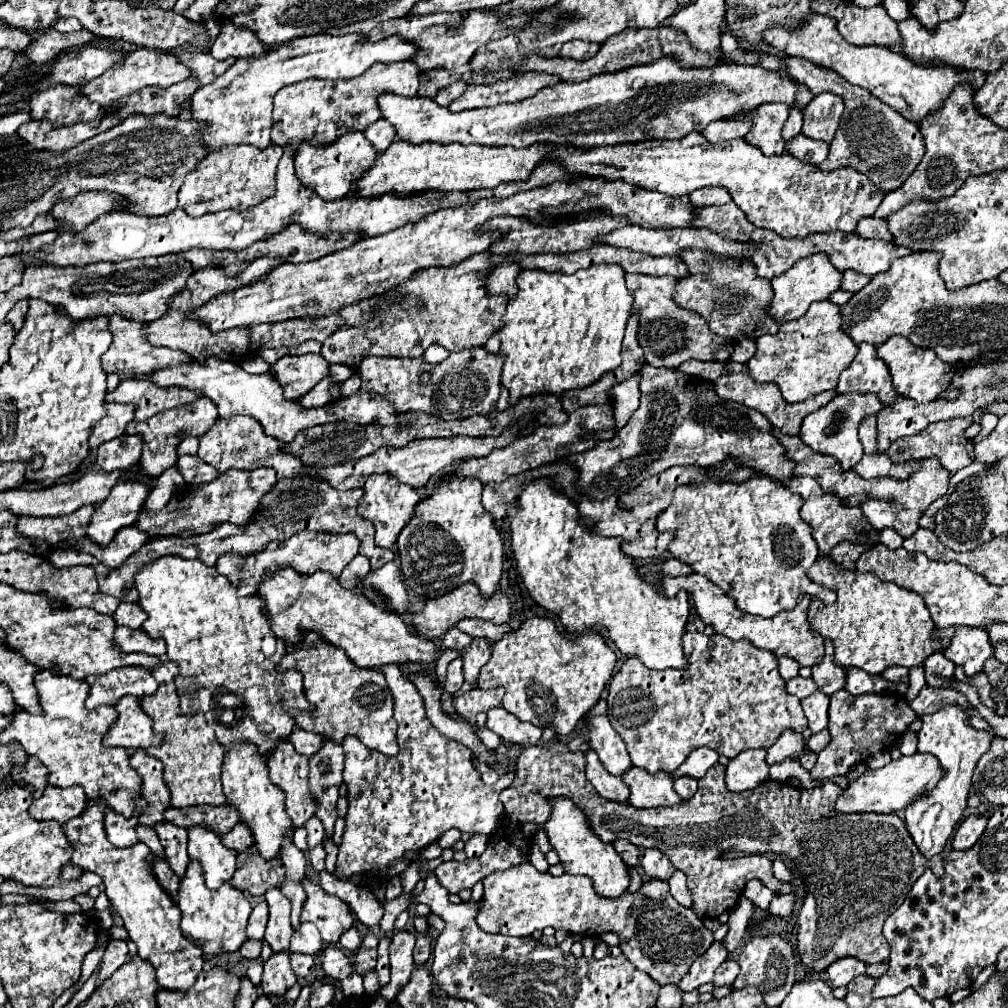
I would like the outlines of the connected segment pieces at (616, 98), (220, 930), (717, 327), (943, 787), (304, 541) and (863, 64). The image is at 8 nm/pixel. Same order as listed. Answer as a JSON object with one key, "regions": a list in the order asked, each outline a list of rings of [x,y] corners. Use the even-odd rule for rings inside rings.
{"regions":[[[[663,57],[651,65],[595,75],[581,83],[557,83],[519,103],[451,113],[433,99],[383,93],[379,97],[379,111],[397,129],[397,137],[409,143],[433,141],[447,145],[459,141],[463,145],[479,143],[491,147],[569,143],[579,149],[593,149],[645,139],[683,139],[687,133],[703,131],[711,121],[733,117],[743,109],[773,101],[803,109],[813,97],[803,83],[763,67],[723,63],[707,69],[683,69],[669,57]]],[[[191,861],[187,867],[185,877],[179,885],[179,909],[183,913],[181,929],[183,935],[201,947],[205,959],[211,959],[219,953],[235,953],[247,939],[245,927],[251,913],[251,903],[239,889],[233,889],[229,883],[225,883],[221,889],[211,891],[207,889],[203,881],[203,873],[199,869],[197,861]]],[[[687,251],[679,259],[687,263],[689,275],[677,279],[673,301],[677,301],[677,305],[683,309],[699,313],[709,323],[709,329],[713,333],[731,339],[737,339],[741,335],[757,339],[779,329],[779,323],[765,313],[765,307],[773,299],[771,283],[755,277],[753,263],[739,261],[739,265],[735,265],[735,261],[715,261],[715,257],[707,257],[707,253],[699,251]]],[[[947,705],[945,709],[941,709],[933,715],[923,715],[921,719],[923,719],[923,727],[917,733],[919,751],[935,755],[939,759],[945,775],[941,777],[939,785],[935,785],[935,789],[931,789],[931,793],[925,793],[919,801],[913,801],[905,809],[905,825],[907,825],[909,835],[913,837],[915,845],[919,847],[919,851],[927,859],[931,859],[933,855],[939,855],[945,849],[955,825],[961,821],[961,817],[967,809],[971,775],[973,775],[973,769],[975,769],[979,757],[989,751],[991,733],[969,727],[967,709],[963,709],[961,705]],[[931,809],[939,809],[939,811],[929,821],[923,821],[925,813]]],[[[303,531],[285,541],[279,541],[279,543],[273,541],[259,553],[249,553],[249,555],[225,553],[223,557],[219,557],[215,567],[231,581],[231,585],[235,585],[241,597],[247,597],[247,595],[259,595],[259,581],[263,581],[263,573],[275,573],[277,567],[279,569],[291,567],[301,575],[311,575],[315,571],[329,571],[333,577],[339,577],[341,571],[353,561],[357,553],[359,553],[359,539],[353,533],[331,535],[331,533]]],[[[811,13],[811,17],[803,21],[799,29],[783,29],[781,25],[775,25],[767,29],[763,41],[775,47],[779,53],[805,57],[815,65],[837,71],[845,81],[865,87],[873,97],[881,99],[913,123],[919,123],[929,111],[941,107],[943,99],[947,99],[955,85],[969,81],[973,83],[973,89],[979,89],[985,83],[985,73],[981,71],[959,71],[953,67],[919,67],[887,47],[853,47],[839,35],[835,19],[827,15]]]]}

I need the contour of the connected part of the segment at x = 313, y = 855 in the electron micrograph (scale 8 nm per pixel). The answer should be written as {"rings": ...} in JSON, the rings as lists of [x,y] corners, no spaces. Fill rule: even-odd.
{"rings":[[[317,845],[315,849],[309,851],[309,861],[317,873],[321,873],[325,869],[325,857],[327,857],[327,853],[325,853],[323,845]]]}

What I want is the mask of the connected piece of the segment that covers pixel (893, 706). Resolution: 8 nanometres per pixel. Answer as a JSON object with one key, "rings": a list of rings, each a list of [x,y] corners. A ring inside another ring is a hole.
{"rings":[[[845,689],[831,695],[829,705],[829,733],[831,743],[819,753],[817,765],[809,771],[813,781],[825,781],[837,775],[847,775],[855,765],[865,763],[873,753],[891,749],[907,727],[917,719],[903,695],[851,695]]]}

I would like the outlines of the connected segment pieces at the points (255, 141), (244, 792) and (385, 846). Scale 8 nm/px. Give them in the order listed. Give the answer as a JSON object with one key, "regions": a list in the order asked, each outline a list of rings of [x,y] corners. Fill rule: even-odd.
{"regions":[[[[319,33],[313,37],[293,39],[289,43],[277,45],[267,51],[267,55],[253,59],[243,57],[237,59],[221,77],[211,81],[209,85],[199,87],[191,99],[191,119],[197,123],[205,123],[207,131],[201,135],[203,147],[213,151],[221,145],[255,145],[265,149],[271,139],[269,131],[273,125],[273,95],[285,85],[299,83],[305,79],[351,79],[359,73],[365,73],[373,63],[395,63],[407,61],[415,53],[415,45],[401,41],[399,37],[387,37],[377,43],[363,41],[357,33],[333,37],[327,33]]],[[[233,745],[227,749],[225,763],[223,763],[223,793],[235,809],[239,811],[239,819],[247,821],[251,829],[255,847],[263,859],[275,859],[281,855],[281,843],[287,835],[293,835],[295,825],[285,813],[285,797],[279,787],[275,787],[269,779],[267,763],[261,759],[255,745]]],[[[385,665],[381,667],[385,673],[387,685],[391,689],[393,701],[395,701],[395,721],[399,723],[397,731],[397,743],[401,747],[401,753],[395,757],[385,757],[375,751],[365,749],[365,745],[357,737],[347,737],[343,743],[345,751],[345,771],[343,779],[347,783],[347,799],[349,799],[349,811],[345,815],[345,833],[343,833],[343,845],[339,847],[337,857],[337,871],[335,877],[347,881],[351,875],[361,875],[365,883],[375,883],[383,877],[385,869],[391,861],[403,857],[405,851],[419,851],[427,845],[435,843],[437,837],[441,837],[447,829],[459,829],[463,833],[483,833],[491,835],[503,817],[503,809],[499,799],[499,793],[509,787],[515,778],[515,769],[511,768],[502,775],[496,783],[497,791],[493,787],[483,785],[479,771],[473,767],[473,753],[463,743],[453,741],[449,737],[443,737],[427,719],[423,697],[415,689],[415,685],[399,671],[397,665]]]]}

